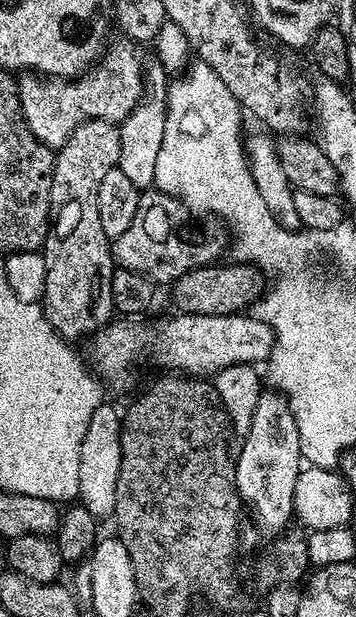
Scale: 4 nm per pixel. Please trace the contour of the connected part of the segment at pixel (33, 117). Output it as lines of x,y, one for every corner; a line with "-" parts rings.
120,42
113,48
110,46
80,77
25,77
20,80
21,112
36,139
60,149
79,124
102,119
119,125
137,108
145,94
143,62
132,42

